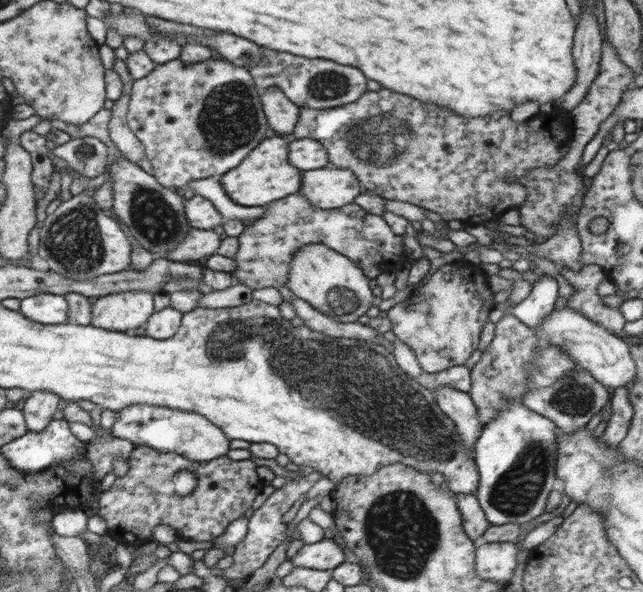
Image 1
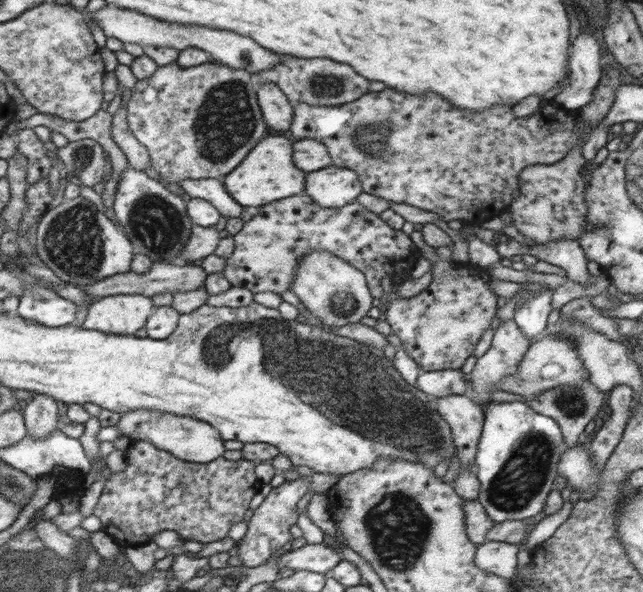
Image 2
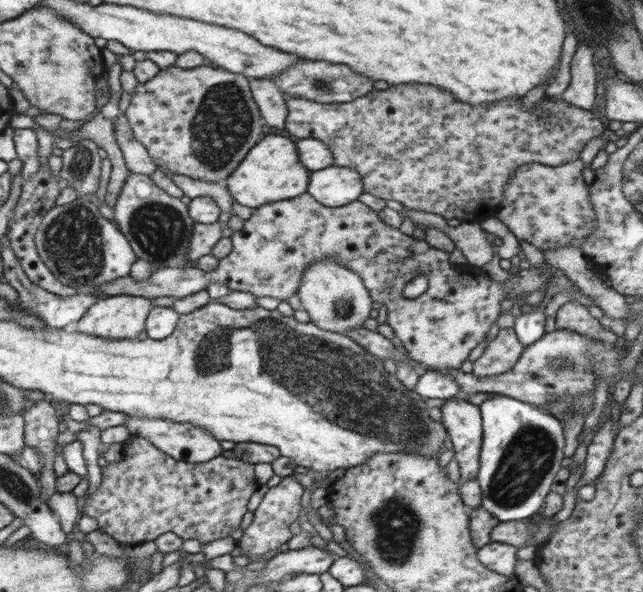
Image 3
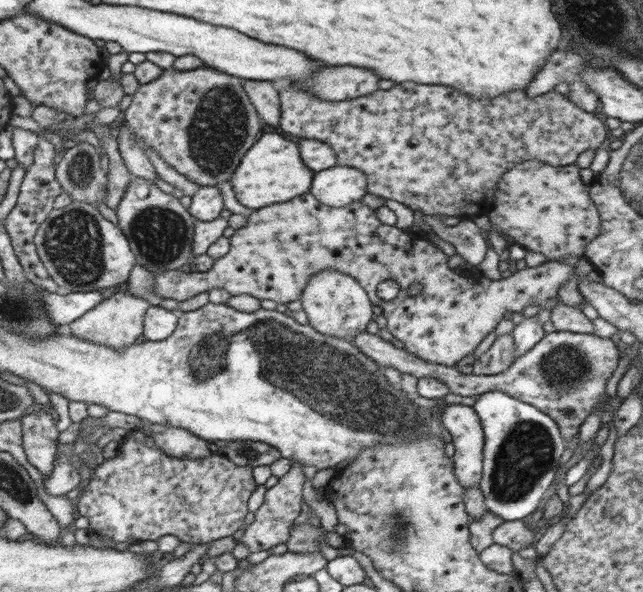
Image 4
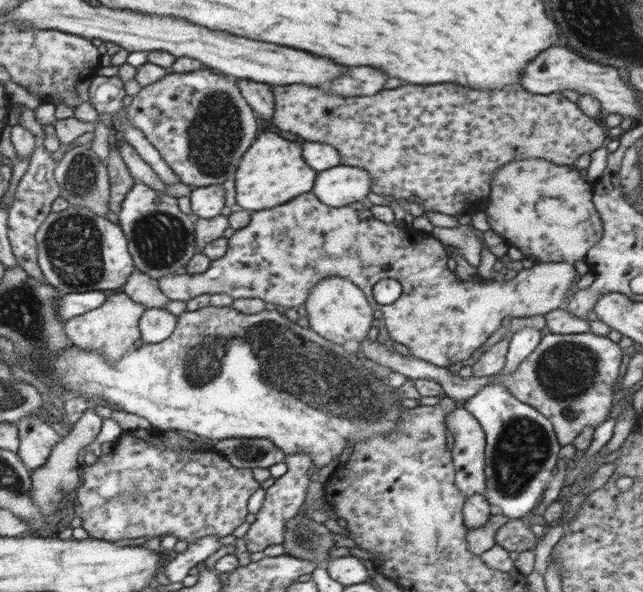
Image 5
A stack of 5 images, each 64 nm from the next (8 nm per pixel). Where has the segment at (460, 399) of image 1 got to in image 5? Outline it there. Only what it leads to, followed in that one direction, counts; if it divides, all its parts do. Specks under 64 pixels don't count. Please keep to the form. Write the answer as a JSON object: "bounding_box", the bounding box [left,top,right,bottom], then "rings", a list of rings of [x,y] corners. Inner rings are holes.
{"bounding_box":[446,405,486,498],"rings":[[[458,405],[448,413],[446,426],[454,436],[451,450],[456,487],[466,498],[486,491],[485,432],[478,419]]]}

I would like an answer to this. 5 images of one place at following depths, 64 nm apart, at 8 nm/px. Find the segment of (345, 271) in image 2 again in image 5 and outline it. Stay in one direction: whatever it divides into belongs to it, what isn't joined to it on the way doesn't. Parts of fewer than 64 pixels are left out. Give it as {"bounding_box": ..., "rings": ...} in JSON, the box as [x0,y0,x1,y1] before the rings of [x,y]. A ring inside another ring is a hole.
{"bounding_box":[305,277,375,344],"rings":[[[326,277],[318,281],[312,287],[312,291],[308,291],[305,308],[313,332],[336,344],[343,344],[350,340],[361,342],[367,337],[375,321],[374,310],[364,291],[352,281],[340,277]]]}

